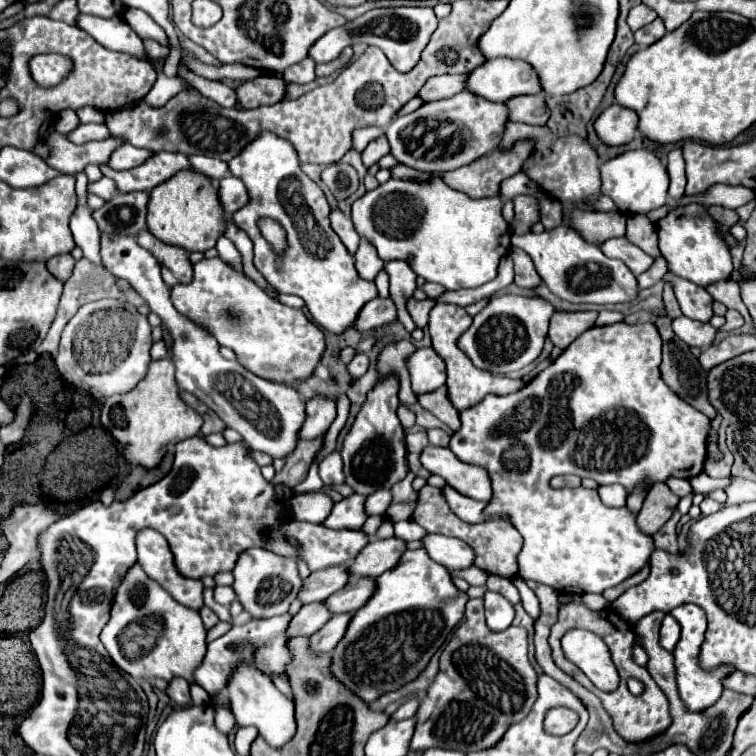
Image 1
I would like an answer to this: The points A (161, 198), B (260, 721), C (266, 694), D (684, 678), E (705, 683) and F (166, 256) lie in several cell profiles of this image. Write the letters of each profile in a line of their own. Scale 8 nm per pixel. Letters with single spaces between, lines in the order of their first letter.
A
B C
D E
F

